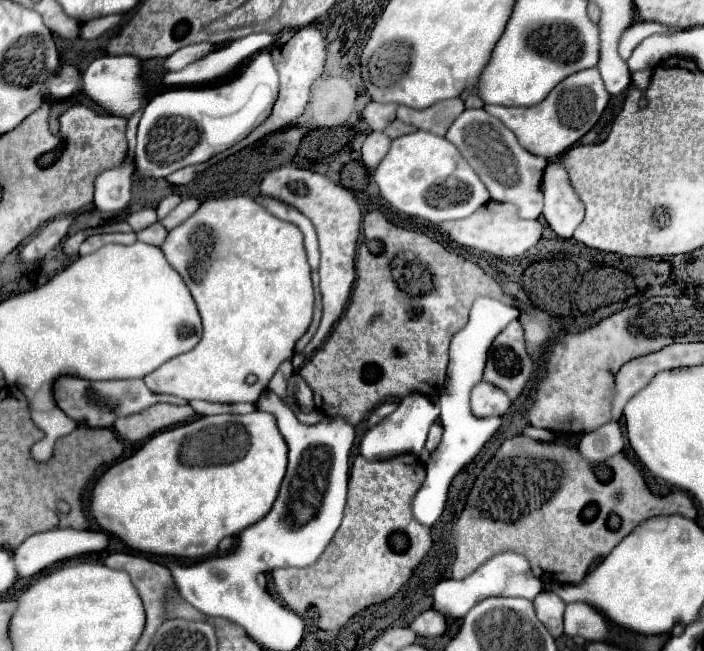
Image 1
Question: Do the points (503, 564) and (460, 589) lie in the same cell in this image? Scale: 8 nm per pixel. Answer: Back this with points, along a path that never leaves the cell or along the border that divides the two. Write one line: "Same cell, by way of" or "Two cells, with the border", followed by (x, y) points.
Same cell, by way of (468, 590)

